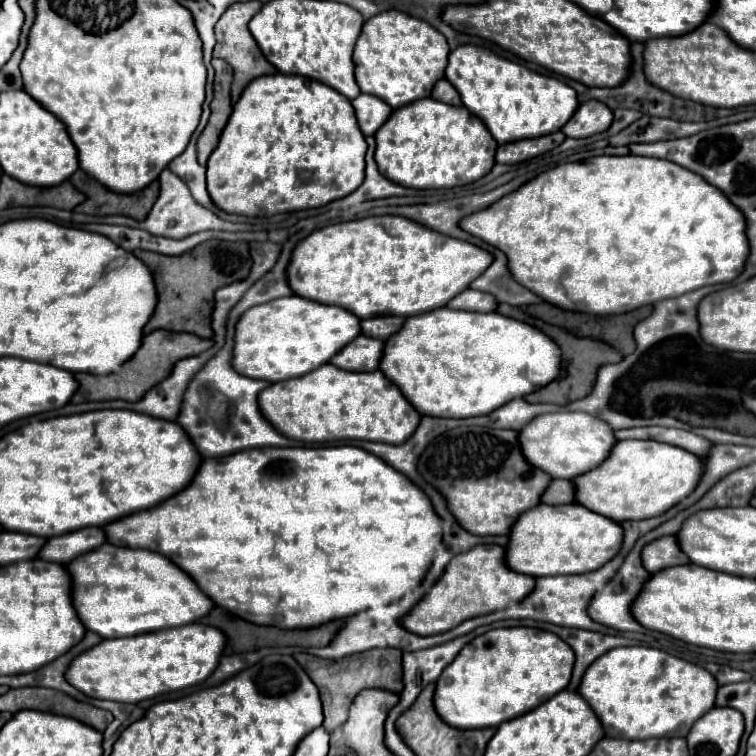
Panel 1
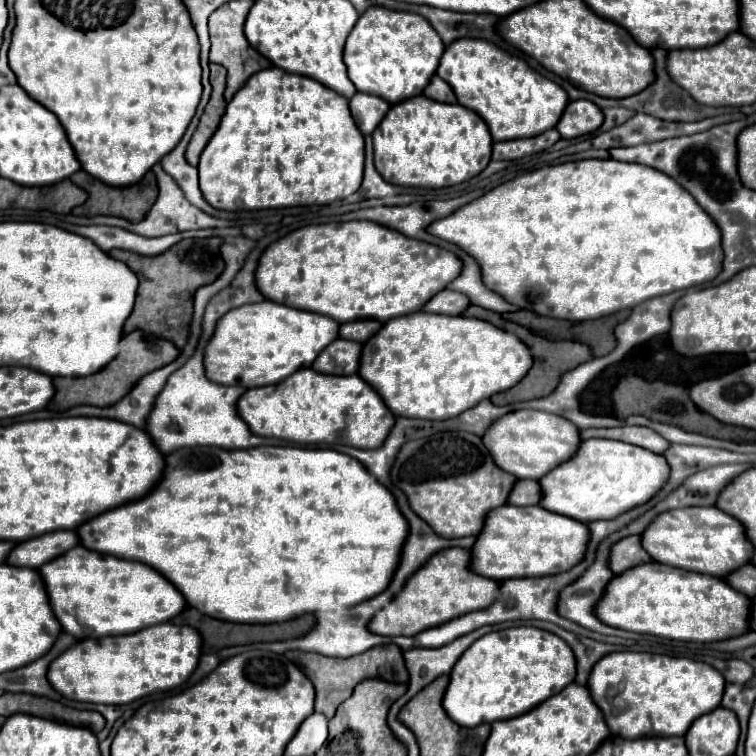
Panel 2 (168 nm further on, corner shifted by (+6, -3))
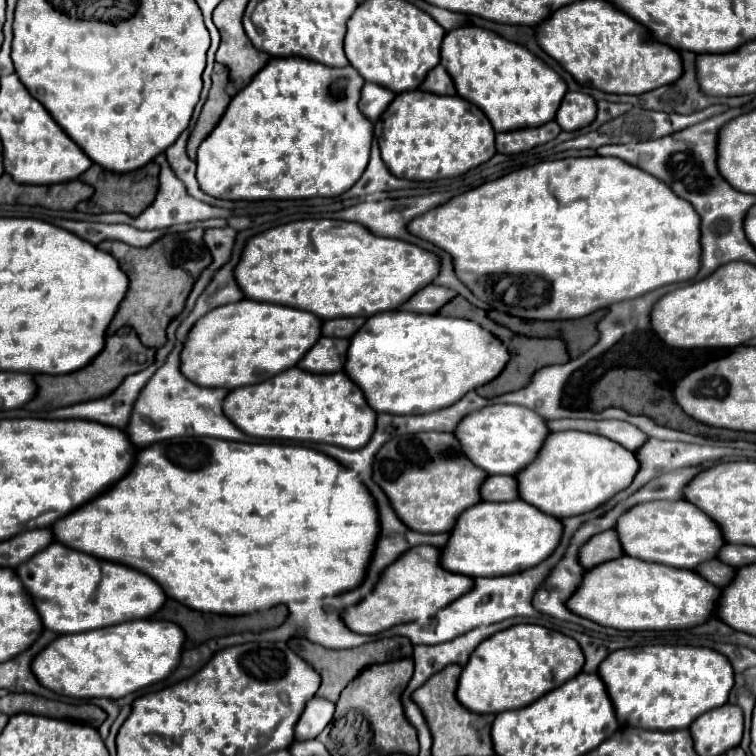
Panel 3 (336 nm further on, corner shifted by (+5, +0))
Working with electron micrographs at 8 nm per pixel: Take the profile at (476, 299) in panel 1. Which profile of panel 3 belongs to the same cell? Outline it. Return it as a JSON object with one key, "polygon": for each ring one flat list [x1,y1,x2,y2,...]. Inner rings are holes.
{"polygon":[[427,285,421,291,417,291,411,299,407,299,399,309,403,311,417,311,417,313,437,313,449,299,453,299,457,293,439,287,439,285]]}

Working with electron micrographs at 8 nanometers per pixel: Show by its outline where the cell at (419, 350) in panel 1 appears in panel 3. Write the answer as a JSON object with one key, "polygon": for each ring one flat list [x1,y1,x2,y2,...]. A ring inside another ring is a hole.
{"polygon":[[385,311,369,317,365,327,349,339,345,373,361,387,373,411,417,415,453,405,467,391,495,379,507,361,507,347,473,321]]}

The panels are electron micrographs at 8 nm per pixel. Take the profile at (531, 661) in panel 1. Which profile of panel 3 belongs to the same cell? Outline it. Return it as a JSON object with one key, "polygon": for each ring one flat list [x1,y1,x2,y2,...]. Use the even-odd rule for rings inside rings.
{"polygon":[[513,625,491,635,473,651,459,679,457,699,475,713,521,709,581,673,583,663,583,651,573,637,541,625]]}

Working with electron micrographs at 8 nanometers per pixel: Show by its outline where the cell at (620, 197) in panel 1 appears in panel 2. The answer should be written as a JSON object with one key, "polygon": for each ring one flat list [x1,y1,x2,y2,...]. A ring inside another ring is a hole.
{"polygon":[[614,158,578,160,578,162,558,164,558,166,544,166,540,170,528,172,524,176,518,176,510,182,500,184,498,188,490,190,488,194,462,206,454,214,432,222,428,226,428,232,442,240,458,244,464,252,474,256,482,268,484,284,490,290,498,292,504,300,508,300,524,310,534,310,540,316,562,318,562,320,572,320,572,322,602,318,602,316,614,314,618,310,634,308,648,298,710,282,716,278,716,274,720,274,720,258,724,258,724,254,720,254,720,230,716,230,716,224,712,222,712,218,708,218,708,214,704,214,704,210,700,210,700,204,690,194,686,194,686,190,678,182,672,182,672,178,668,178,668,174,660,174,660,170,652,170,650,166,618,162]]}

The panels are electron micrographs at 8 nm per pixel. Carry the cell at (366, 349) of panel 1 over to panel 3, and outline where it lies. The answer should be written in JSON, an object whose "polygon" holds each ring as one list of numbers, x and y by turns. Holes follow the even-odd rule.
{"polygon":[[321,337,317,341,317,347,301,359,303,371,309,373,337,373,343,371,345,355,347,355,349,339,337,339,337,337]]}

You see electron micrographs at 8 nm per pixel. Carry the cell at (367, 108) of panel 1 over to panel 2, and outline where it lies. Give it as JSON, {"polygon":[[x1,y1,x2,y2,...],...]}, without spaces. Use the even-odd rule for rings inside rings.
{"polygon":[[356,92,350,98,352,118,354,118,354,122,356,122,356,126,360,128,362,134,372,134,374,128,382,122,388,108,390,108,388,102,384,102,382,98,376,98,372,94]]}

